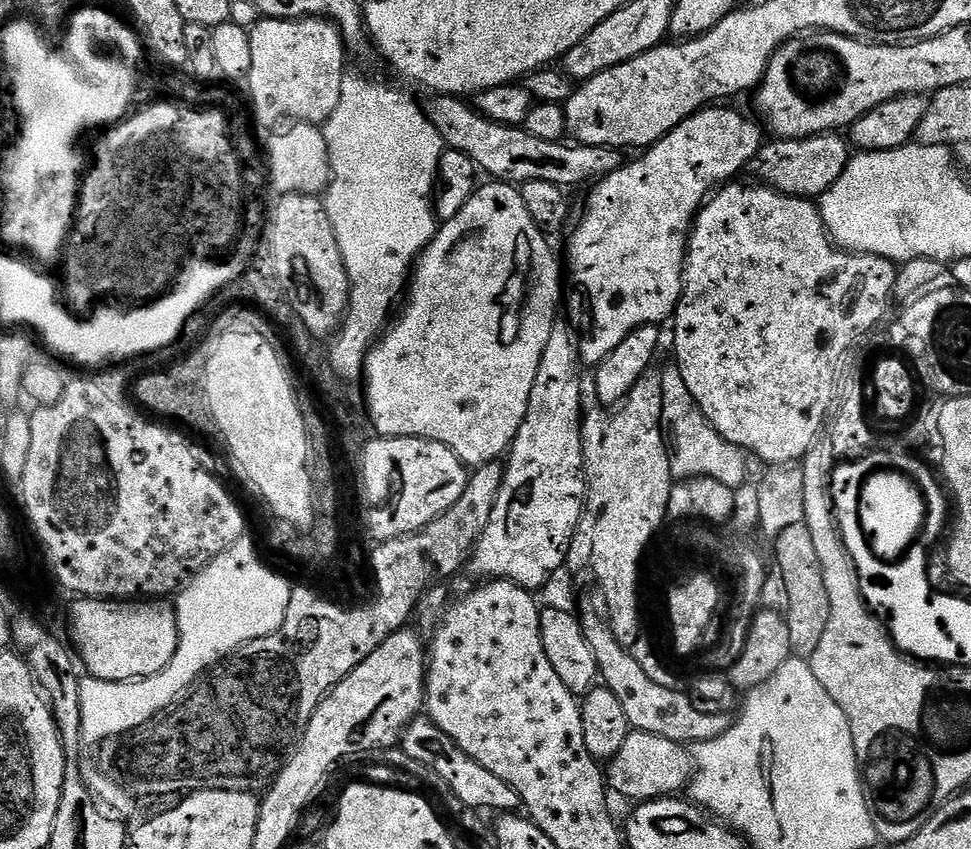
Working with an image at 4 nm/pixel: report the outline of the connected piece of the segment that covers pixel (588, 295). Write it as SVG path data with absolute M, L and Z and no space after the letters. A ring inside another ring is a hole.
M728 106L701 108L699 112L695 112L693 116L681 122L669 136L662 137L658 143L653 144L651 148L647 149L641 155L644 156L641 160L636 160L633 164L625 163L619 171L612 172L608 176L603 177L595 185L597 188L589 194L588 205L584 208L584 217L581 218L580 225L577 226L576 233L573 234L572 241L568 244L568 264L566 260L566 308L568 304L568 313L566 313L566 316L573 329L579 330L581 328L584 331L584 337L582 335L579 337L578 347L581 361L585 365L600 365L606 357L614 354L614 350L618 350L618 346L622 346L622 342L626 342L626 338L630 333L641 328L643 324L660 326L663 325L663 320L671 321L675 317L676 309L680 306L680 297L684 294L684 274L688 259L688 241L692 234L692 226L695 224L697 216L700 215L701 208L704 207L713 189L723 185L725 182L731 181L733 178L739 177L736 175L751 160L753 163L759 157L760 150L766 143L765 133L755 119L752 121L750 117L743 116L736 108L724 107Z

